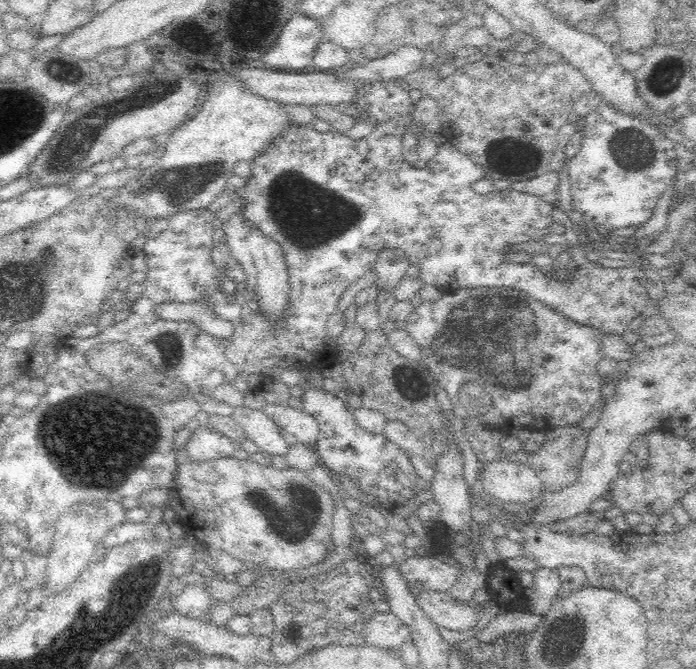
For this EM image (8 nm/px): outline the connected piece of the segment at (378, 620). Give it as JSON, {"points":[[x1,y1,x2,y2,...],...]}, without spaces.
{"points":[[392,611,373,612,363,626,362,639,384,648,398,648,411,639,411,628]]}

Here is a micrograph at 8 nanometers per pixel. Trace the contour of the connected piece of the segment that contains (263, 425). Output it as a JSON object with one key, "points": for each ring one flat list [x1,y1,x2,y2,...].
{"points":[[238,406,234,420,244,428,246,436,257,444,260,457,267,459,276,455,284,456,289,451,279,423,270,420,266,411]]}

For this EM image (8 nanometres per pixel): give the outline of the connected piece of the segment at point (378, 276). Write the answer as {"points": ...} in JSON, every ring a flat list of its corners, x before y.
{"points":[[386,248,380,252,373,266,373,284,376,284,379,290,385,287,394,288,402,278,409,274,411,267,413,266,408,262,406,254,402,254,400,248,394,248,394,250]]}

